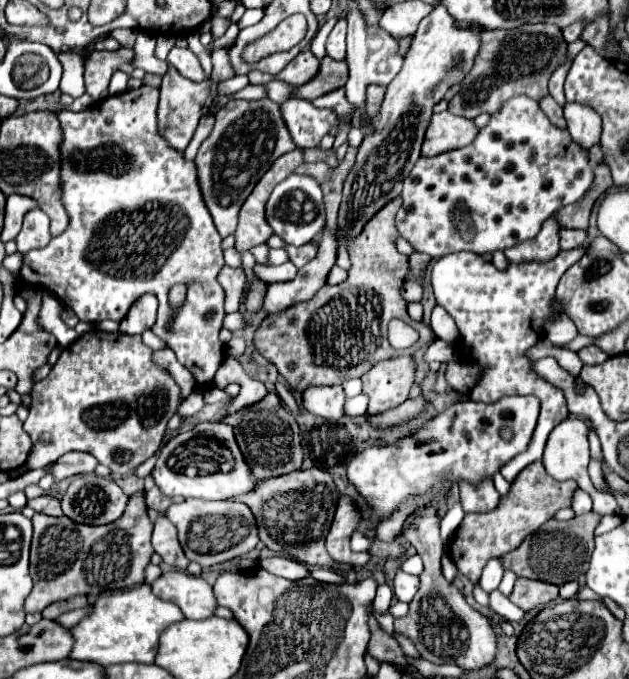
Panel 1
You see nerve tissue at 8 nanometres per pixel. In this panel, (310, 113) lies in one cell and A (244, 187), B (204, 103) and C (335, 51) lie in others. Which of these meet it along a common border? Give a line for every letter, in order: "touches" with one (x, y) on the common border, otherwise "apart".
A: touches (286, 127)
B: apart
C: apart

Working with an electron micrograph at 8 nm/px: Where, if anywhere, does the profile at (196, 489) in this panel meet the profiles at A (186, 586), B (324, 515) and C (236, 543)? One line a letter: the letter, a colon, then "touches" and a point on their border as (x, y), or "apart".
A: apart
B: touches (244, 492)
C: touches (207, 499)

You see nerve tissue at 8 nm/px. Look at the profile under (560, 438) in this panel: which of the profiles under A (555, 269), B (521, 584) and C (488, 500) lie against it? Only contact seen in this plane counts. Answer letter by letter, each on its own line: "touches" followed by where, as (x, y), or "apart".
A: touches (550, 432)
B: apart
C: apart

